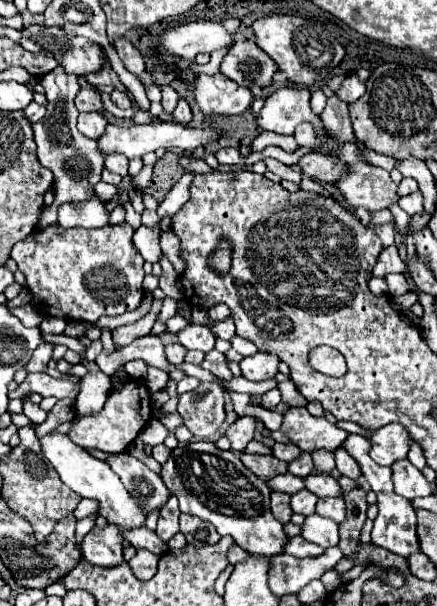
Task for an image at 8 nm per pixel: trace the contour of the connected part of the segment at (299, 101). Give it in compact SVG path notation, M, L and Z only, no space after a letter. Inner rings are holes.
M282 88L266 98L262 112L258 114L258 124L262 130L270 130L276 134L294 134L296 126L302 122L310 122L316 126L316 134L322 136L320 118L310 108L310 92L306 88Z

